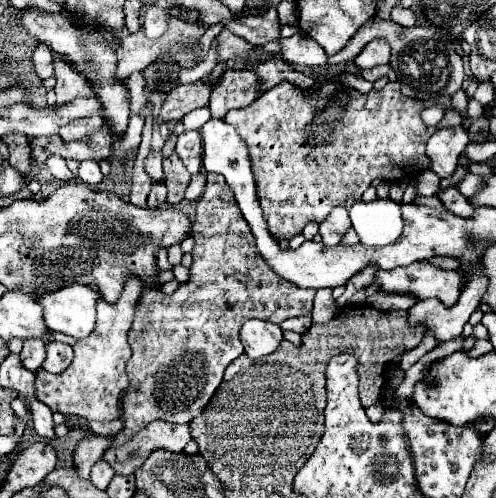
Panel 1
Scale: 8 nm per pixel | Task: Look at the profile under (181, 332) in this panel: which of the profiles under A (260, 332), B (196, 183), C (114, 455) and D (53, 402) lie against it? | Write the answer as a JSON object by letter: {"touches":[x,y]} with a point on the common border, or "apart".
{"A":{"touches":[251,319]},"B":{"touches":[204,186]},"C":{"touches":[145,427]},"D":{"touches":[130,351]}}

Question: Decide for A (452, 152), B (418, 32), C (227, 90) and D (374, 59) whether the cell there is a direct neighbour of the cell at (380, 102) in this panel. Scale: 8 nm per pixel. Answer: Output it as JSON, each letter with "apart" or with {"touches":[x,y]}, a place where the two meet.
{"A":{"touches":[429,137]},"B":{"touches":[418,98]},"C":{"touches":[243,107]},"D":"apart"}

